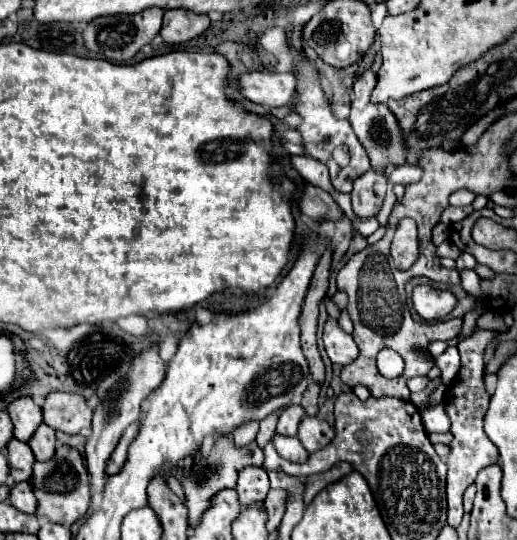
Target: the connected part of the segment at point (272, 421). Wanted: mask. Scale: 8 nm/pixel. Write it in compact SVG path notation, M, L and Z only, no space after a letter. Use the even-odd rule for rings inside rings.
M272 413L264 421L260 421L260 431L258 431L258 437L256 437L258 447L264 447L274 437L274 433L276 433L276 419L278 419L278 413Z

